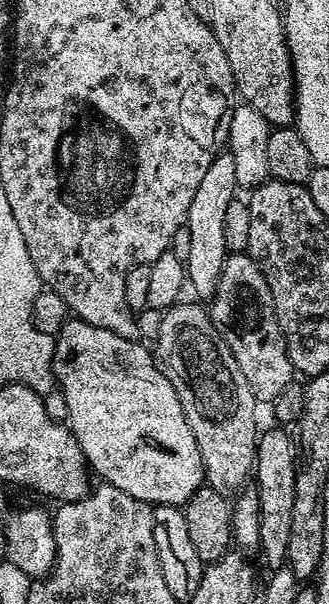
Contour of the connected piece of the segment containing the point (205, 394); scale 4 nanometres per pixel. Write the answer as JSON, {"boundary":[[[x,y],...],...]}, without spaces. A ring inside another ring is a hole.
{"boundary":[[[179,303],[165,310],[161,317],[162,322],[158,325],[156,360],[168,383],[172,383],[180,399],[180,407],[184,407],[188,427],[192,427],[196,447],[200,447],[205,484],[227,495],[237,494],[247,488],[254,471],[254,456],[258,450],[260,436],[259,402],[254,400],[252,387],[248,387],[248,379],[244,379],[244,371],[240,371],[240,363],[236,363],[236,355],[232,355],[228,343],[224,343],[214,320],[203,306],[201,309],[198,305]]]}

